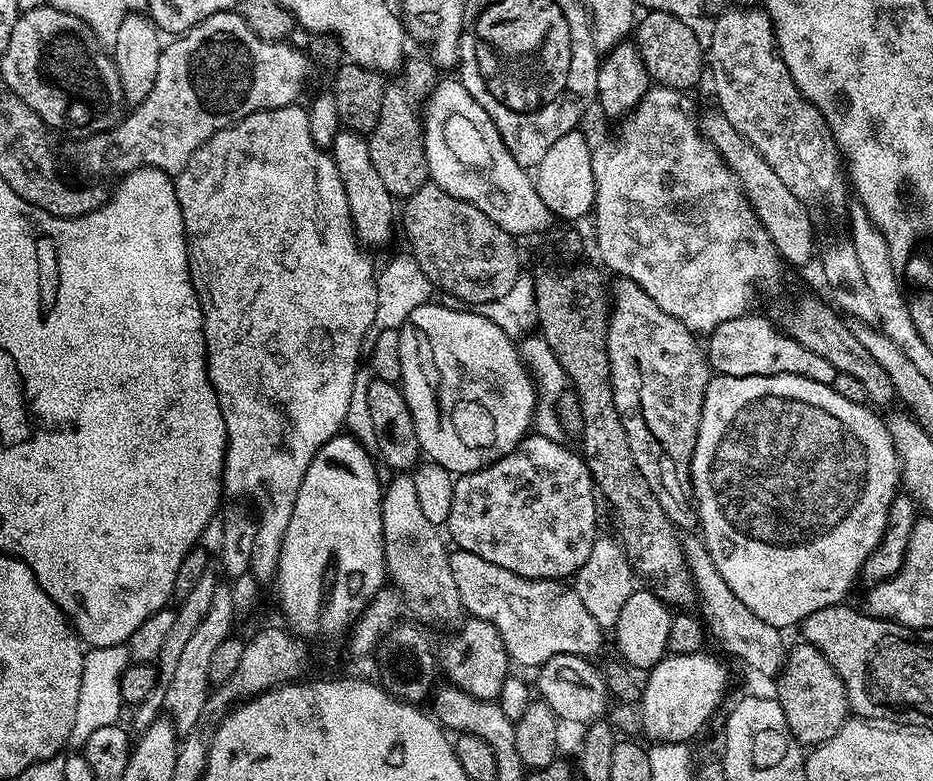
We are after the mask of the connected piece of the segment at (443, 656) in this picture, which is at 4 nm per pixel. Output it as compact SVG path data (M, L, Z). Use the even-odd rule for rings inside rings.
M475 618L465 619L456 630L456 636L446 637L436 648L440 668L448 675L447 683L466 690L466 694L479 700L496 700L502 690L502 682L510 674L508 651L498 630L489 620Z

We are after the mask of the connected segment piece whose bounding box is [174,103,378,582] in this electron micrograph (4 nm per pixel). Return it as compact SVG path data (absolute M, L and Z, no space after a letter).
M299 103L255 112L214 134L195 152L190 162L186 162L174 183L178 206L182 210L184 237L188 243L188 273L204 315L208 376L212 379L222 418L226 422L228 449L224 455L222 488L227 495L228 492L232 495L229 497L243 498L249 505L253 504L251 507L254 509L256 537L254 554L250 554L250 573L256 581L272 582L276 578L282 540L286 538L286 526L290 526L290 514L294 514L294 498L298 498L298 486L302 486L302 478L306 478L306 470L310 470L314 454L318 454L320 447L330 442L330 438L341 435L343 428L340 427L352 408L352 391L356 388L356 363L360 360L360 351L365 351L364 340L372 328L378 305L377 277L374 270L372 272L372 260L367 256L369 253L356 238L350 218L350 206L346 202L346 190L342 190L342 178L338 178L336 163L325 149L318 147L314 138L310 138L308 109Z

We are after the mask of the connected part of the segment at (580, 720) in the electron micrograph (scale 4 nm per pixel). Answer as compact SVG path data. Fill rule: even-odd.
M558 654L554 658L550 658L545 664L541 664L535 673L535 676L537 675L536 684L534 680L535 691L538 693L539 699L545 700L550 706L550 710L556 716L557 721L564 722L564 720L569 720L572 724L587 726L599 721L607 713L610 701L608 699L608 691L604 685L604 675L601 669L599 667L595 668L592 663L591 659L582 656Z

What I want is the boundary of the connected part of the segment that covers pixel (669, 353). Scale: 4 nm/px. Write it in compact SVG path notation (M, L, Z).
M616 278L613 281L610 284L610 311L608 314L608 361L610 362L614 406L618 410L618 418L622 422L622 426L626 430L626 438L630 442L630 454L634 454L634 462L638 466L642 478L646 478L654 498L658 498L662 510L666 510L670 522L677 530L692 530L697 527L698 521L696 518L696 505L690 499L692 491L690 466L694 454L694 442L698 438L698 422L702 418L702 402L710 379L710 365L706 359L706 352L701 341L700 344L696 341L699 340L697 333L691 332L686 326L682 326L682 322L678 322L678 318L666 314L666 310L662 310L662 306L658 306L658 302L654 302L654 298L650 298L650 294L646 294L646 290L642 290L642 286L638 286L633 280L623 278Z

